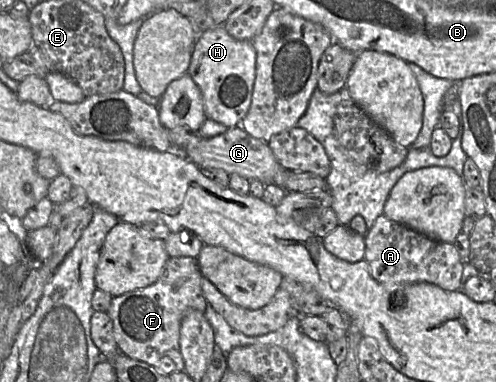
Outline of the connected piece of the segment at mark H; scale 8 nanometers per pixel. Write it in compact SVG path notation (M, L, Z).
M218 26L199 34L187 72L199 87L207 118L228 127L239 127L252 101L256 78L256 51L252 41L237 40Z

